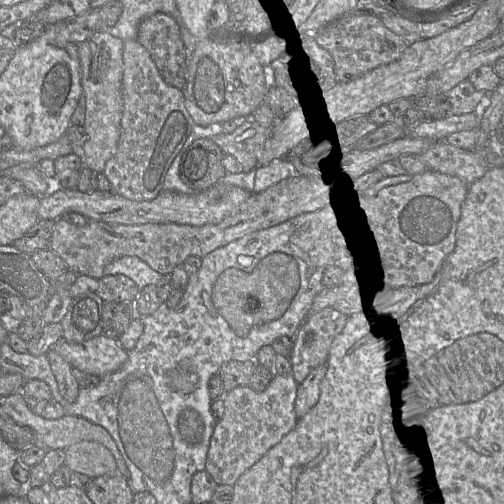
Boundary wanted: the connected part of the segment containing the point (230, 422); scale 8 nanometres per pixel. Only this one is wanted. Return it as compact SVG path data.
M290 373L274 375L263 392L240 386L226 393L224 415L211 437L205 467L217 485L234 485L243 473L293 430L299 420L294 408L298 386Z

